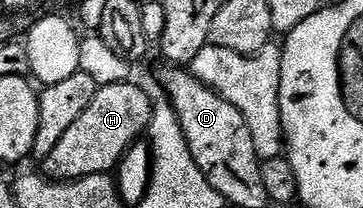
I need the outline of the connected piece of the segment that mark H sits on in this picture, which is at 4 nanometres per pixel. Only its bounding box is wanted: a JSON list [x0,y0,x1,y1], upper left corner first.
[43,80,155,180]

